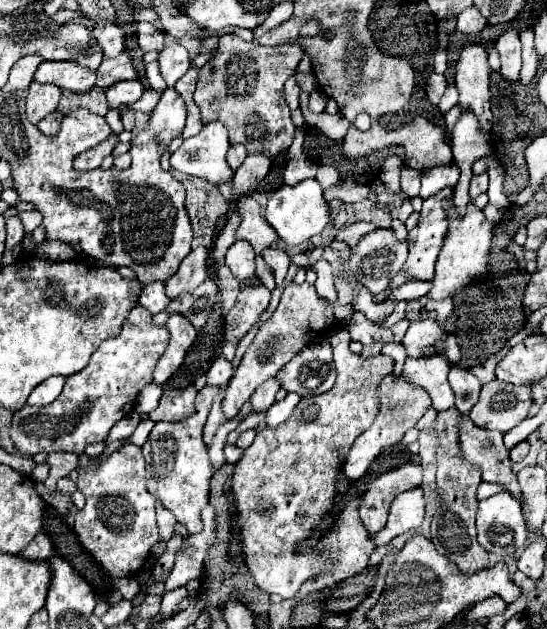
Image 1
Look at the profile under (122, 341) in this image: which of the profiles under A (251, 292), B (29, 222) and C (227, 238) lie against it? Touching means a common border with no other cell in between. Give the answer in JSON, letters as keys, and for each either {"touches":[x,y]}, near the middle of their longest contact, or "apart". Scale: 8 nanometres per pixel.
{"A":"apart","B":"apart","C":"apart"}

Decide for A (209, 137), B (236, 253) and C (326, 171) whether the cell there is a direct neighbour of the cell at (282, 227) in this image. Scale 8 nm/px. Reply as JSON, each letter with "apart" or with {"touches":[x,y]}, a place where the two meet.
{"A":"apart","B":"apart","C":{"touches":[319,183]}}

